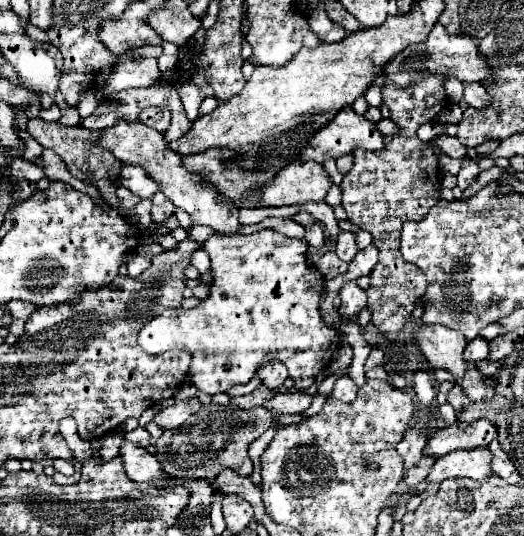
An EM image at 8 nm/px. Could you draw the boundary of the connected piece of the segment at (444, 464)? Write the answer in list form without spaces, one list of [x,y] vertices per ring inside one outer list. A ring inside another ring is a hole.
[[[472,449],[472,451],[458,451],[440,457],[432,471],[428,473],[428,481],[444,481],[448,477],[470,477],[474,481],[488,481],[492,475],[490,469],[490,449]]]

